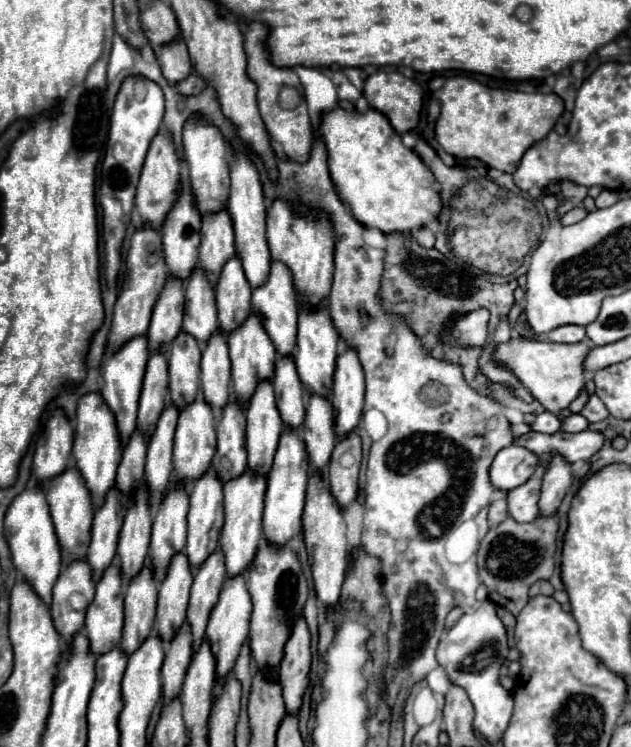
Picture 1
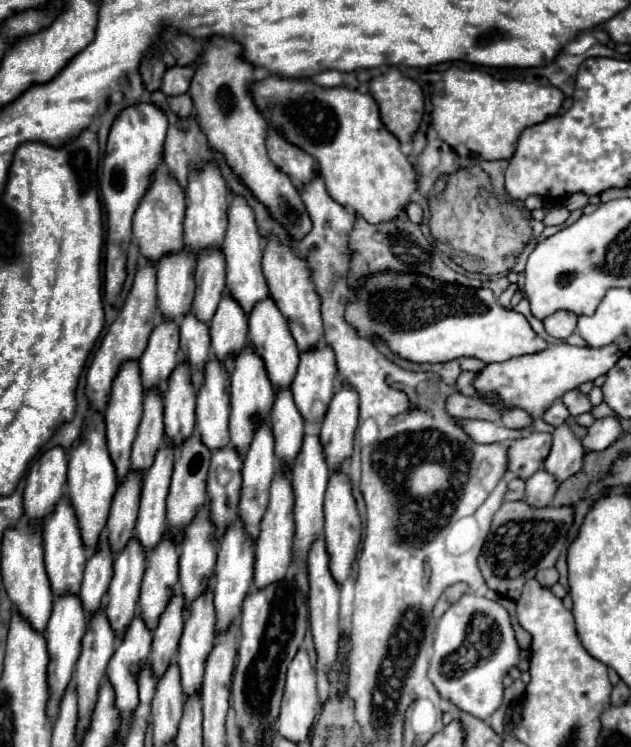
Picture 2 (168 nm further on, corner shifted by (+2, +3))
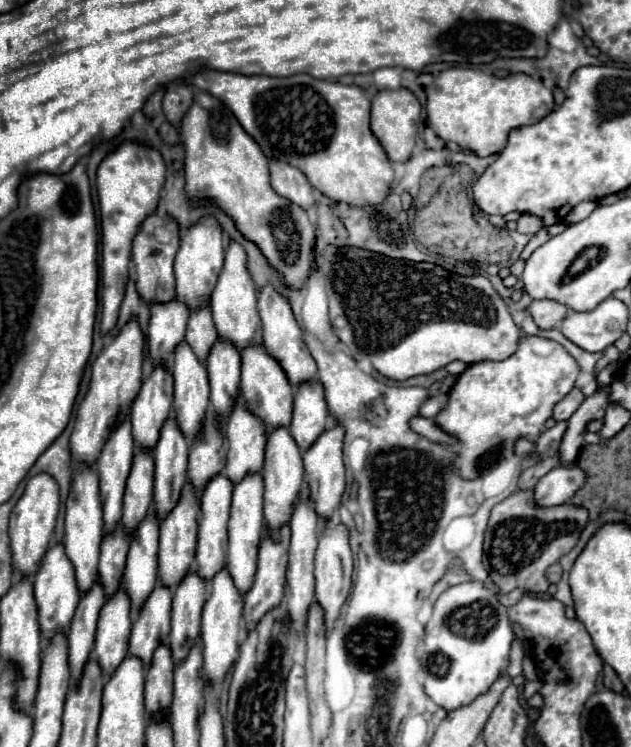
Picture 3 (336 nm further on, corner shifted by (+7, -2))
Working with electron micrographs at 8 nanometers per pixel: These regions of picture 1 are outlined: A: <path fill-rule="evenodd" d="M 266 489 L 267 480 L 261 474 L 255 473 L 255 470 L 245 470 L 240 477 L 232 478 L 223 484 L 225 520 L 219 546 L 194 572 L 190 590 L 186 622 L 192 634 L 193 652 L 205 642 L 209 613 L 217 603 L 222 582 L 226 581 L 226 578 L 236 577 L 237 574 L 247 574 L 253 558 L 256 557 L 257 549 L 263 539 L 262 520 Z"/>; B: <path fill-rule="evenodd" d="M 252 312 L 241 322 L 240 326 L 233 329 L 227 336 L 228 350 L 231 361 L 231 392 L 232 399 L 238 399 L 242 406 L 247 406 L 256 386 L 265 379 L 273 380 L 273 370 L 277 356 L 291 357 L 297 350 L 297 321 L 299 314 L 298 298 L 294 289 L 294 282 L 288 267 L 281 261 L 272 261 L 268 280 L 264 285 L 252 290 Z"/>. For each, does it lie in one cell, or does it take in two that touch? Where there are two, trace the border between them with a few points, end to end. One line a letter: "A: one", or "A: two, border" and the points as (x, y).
A: two, border (218, 548), (222, 551), (224, 557), (227, 577)
B: two, border (251, 313), (253, 312), (259, 318), (263, 330), (270, 338), (277, 355)

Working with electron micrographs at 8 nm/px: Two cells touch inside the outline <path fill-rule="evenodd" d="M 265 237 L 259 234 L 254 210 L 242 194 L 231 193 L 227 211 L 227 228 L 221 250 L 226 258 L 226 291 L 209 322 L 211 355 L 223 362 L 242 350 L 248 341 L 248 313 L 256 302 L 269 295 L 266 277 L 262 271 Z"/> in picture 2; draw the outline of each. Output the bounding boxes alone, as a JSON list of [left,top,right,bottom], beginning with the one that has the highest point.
[[221,193,269,314],[209,291,249,362]]

